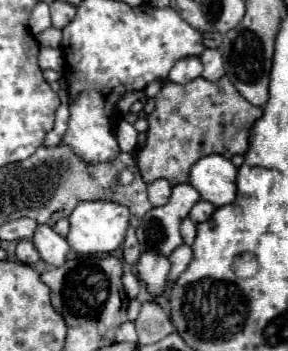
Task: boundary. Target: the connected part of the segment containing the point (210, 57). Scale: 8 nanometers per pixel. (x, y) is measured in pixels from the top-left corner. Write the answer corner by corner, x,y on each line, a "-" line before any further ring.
205,48
199,58
201,58
201,62
203,62
203,74
201,74
201,76
203,76
205,80
215,82
215,80
219,80
221,76
225,76
223,58
221,58
221,54
219,54
217,50

